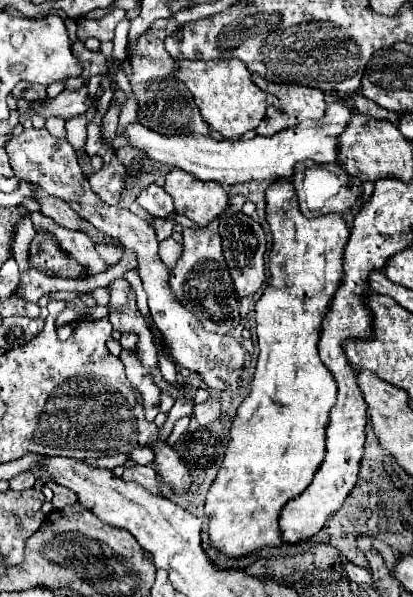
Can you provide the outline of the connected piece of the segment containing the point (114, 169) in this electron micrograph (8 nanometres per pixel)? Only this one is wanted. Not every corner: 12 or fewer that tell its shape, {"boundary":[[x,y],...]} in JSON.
{"boundary":[[116,157],[88,181],[108,205],[118,205],[126,167]]}

